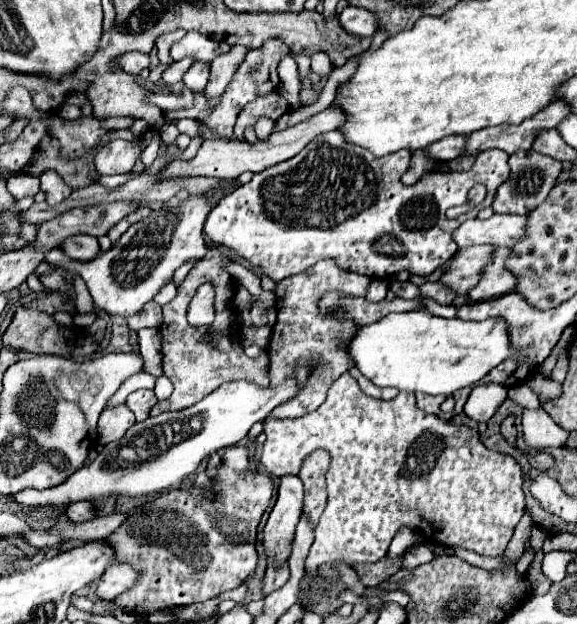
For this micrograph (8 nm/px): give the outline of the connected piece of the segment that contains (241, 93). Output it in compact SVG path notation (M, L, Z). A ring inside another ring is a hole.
M270 38L270 40L266 40L260 48L256 48L256 50L248 50L246 56L244 56L244 60L240 62L238 70L234 72L232 82L230 82L230 86L226 88L226 94L218 100L218 104L214 106L214 110L208 110L206 100L202 98L202 92L200 92L200 94L196 96L196 100L202 100L202 102L194 102L194 106L192 106L190 110L168 112L170 120L174 120L174 118L178 118L178 116L200 118L212 134L218 134L218 136L230 140L230 138L232 138L232 128L234 128L236 118L238 118L238 114L242 112L242 108L244 108L248 102L260 98L260 96L272 94L272 92L278 88L280 78L278 78L276 68L278 68L278 64L280 64L280 60L282 60L284 56L288 56L288 54L290 54L290 48L288 48L282 40L278 40L278 38ZM252 70L256 70L256 72L252 72Z

